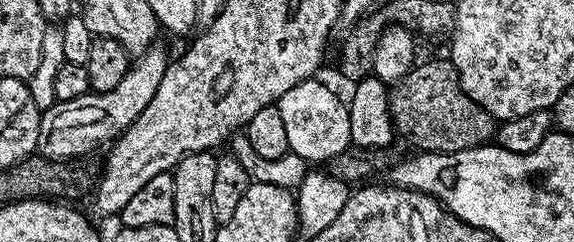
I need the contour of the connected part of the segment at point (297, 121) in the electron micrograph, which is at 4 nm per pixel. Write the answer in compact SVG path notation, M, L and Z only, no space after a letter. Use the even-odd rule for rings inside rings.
M315 77L302 84L294 84L279 100L282 125L286 128L286 140L291 153L303 158L309 164L329 163L339 154L345 153L353 145L350 134L349 103L340 99L324 82L316 82Z

